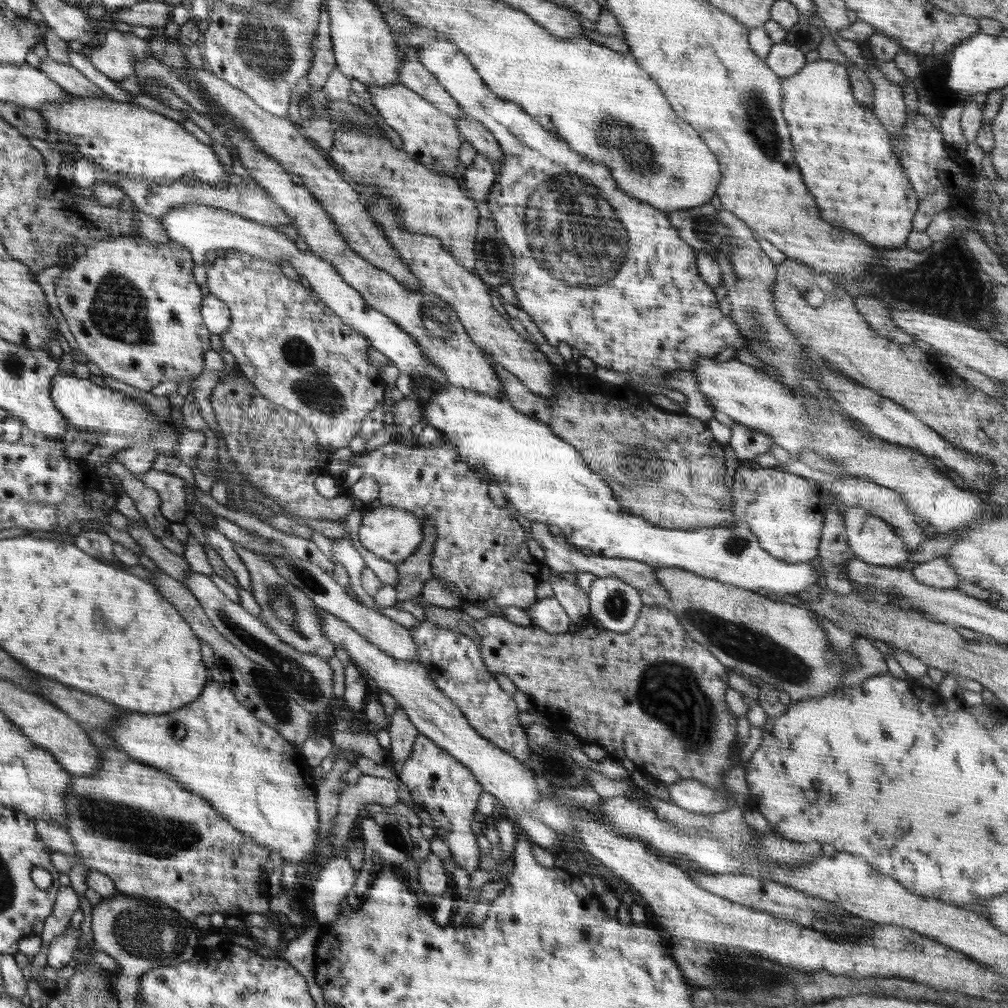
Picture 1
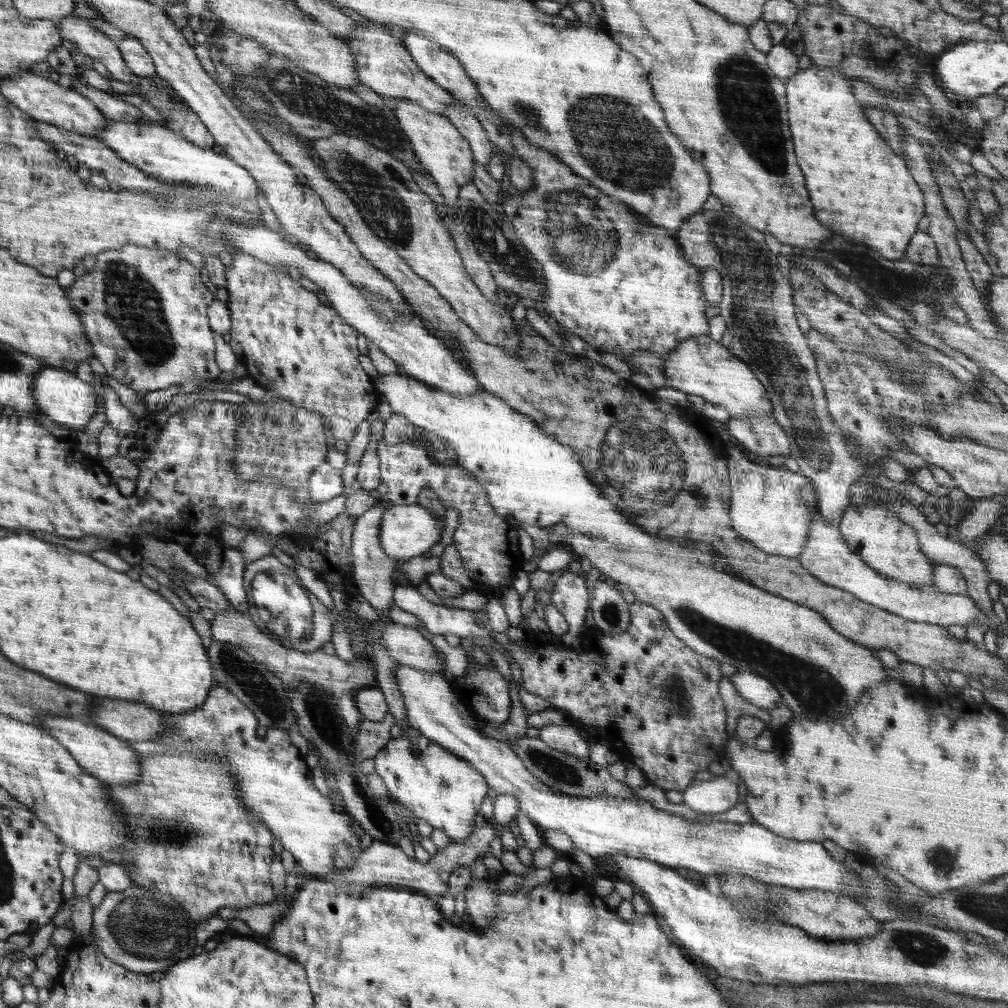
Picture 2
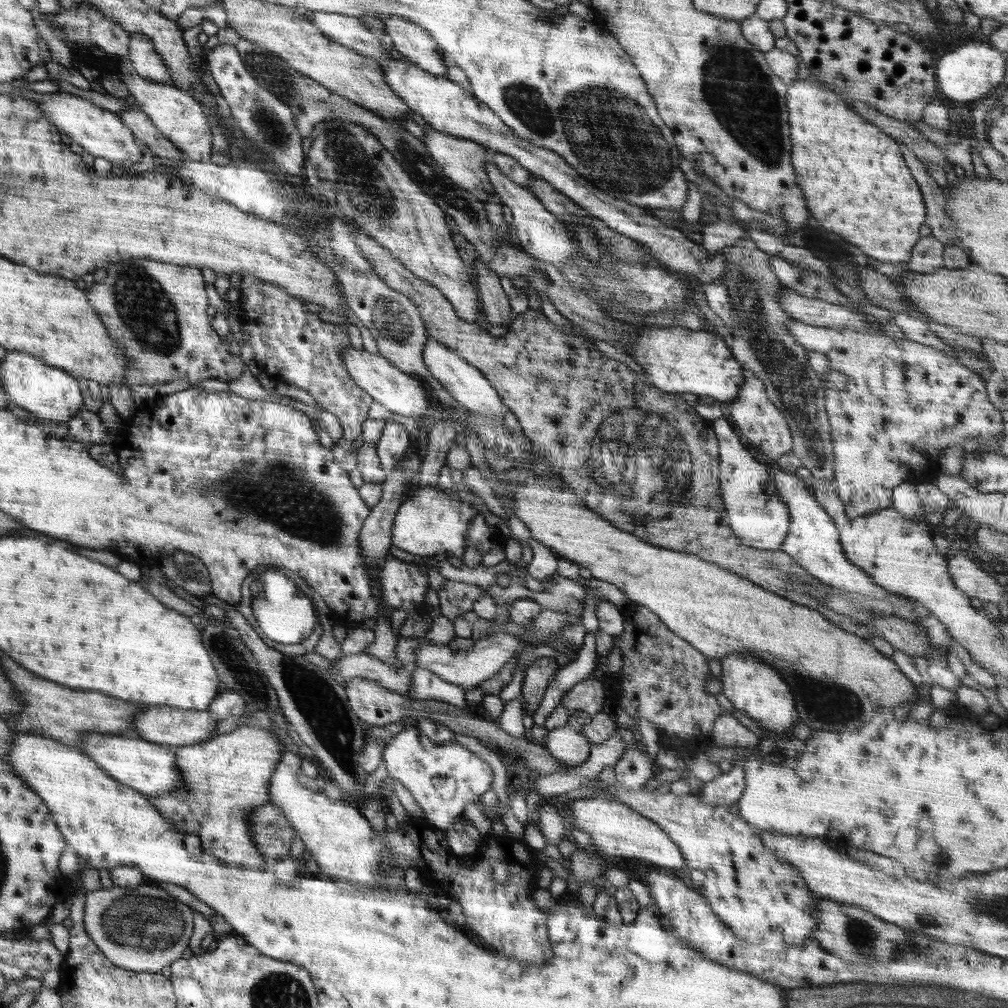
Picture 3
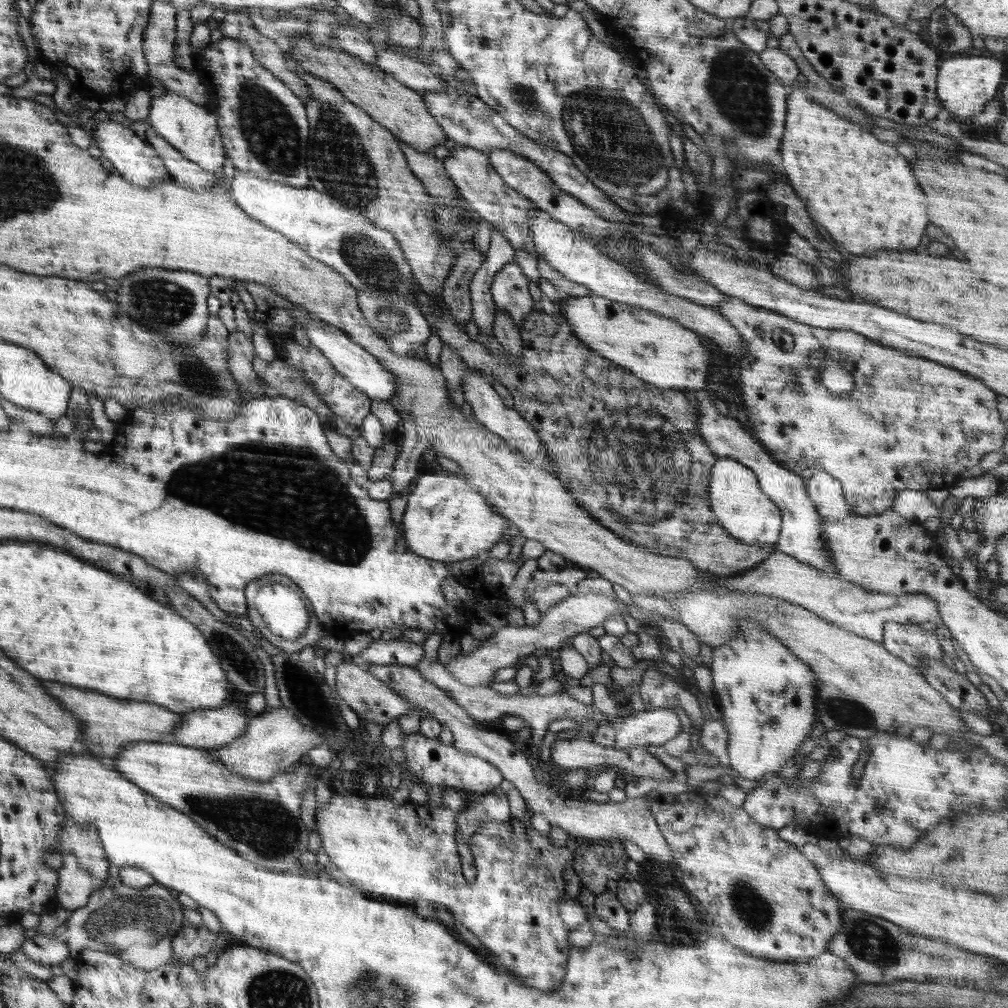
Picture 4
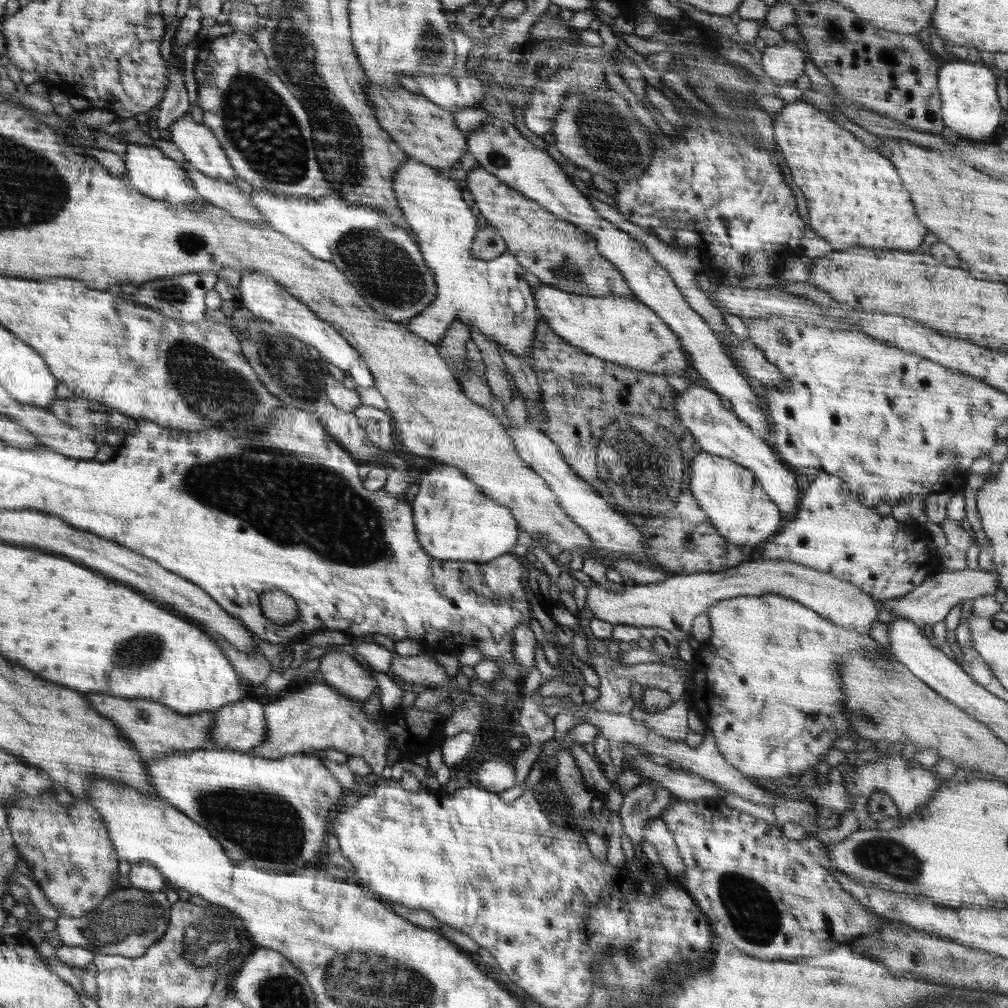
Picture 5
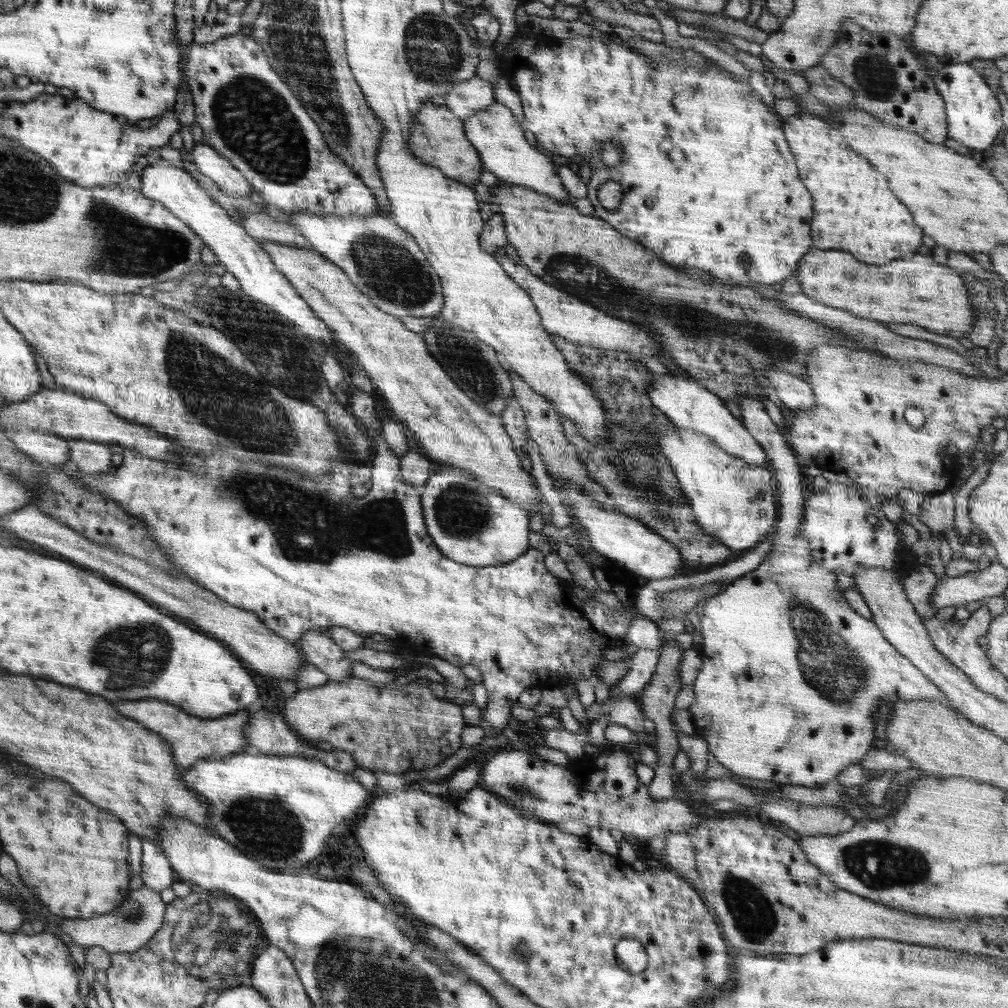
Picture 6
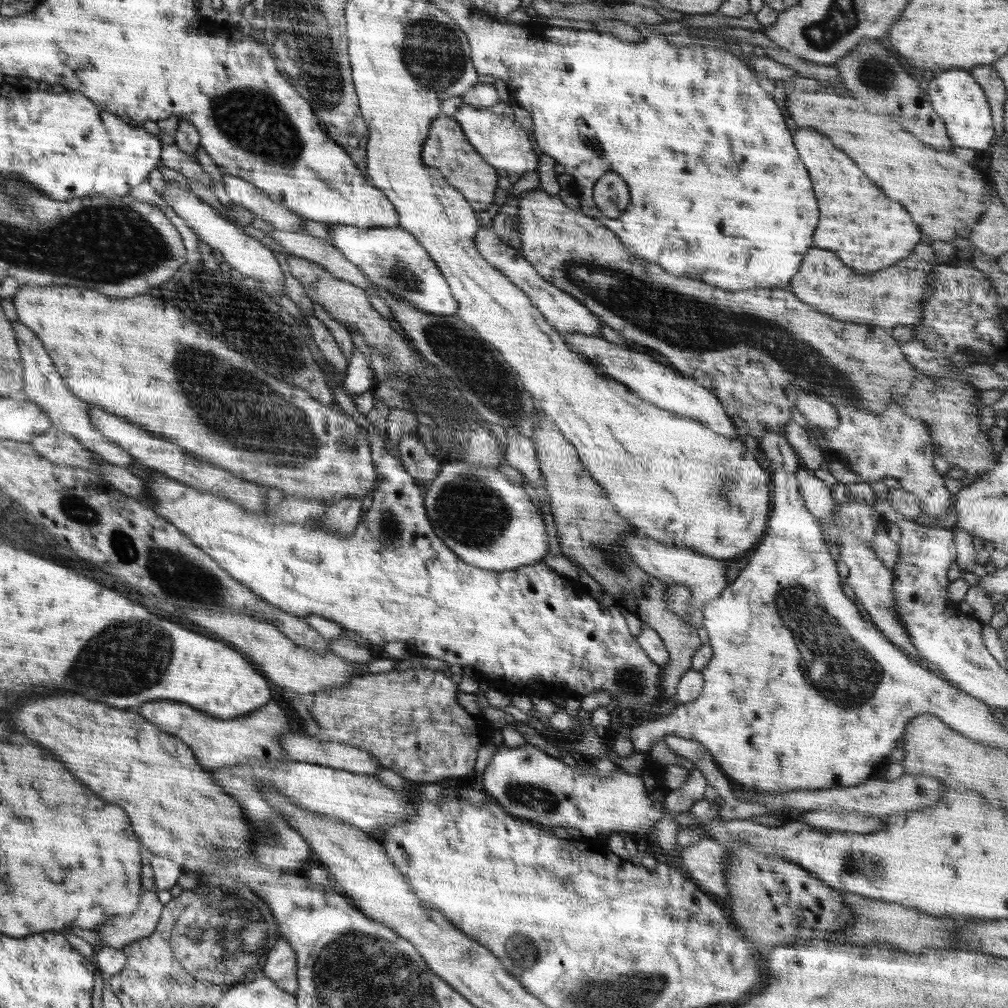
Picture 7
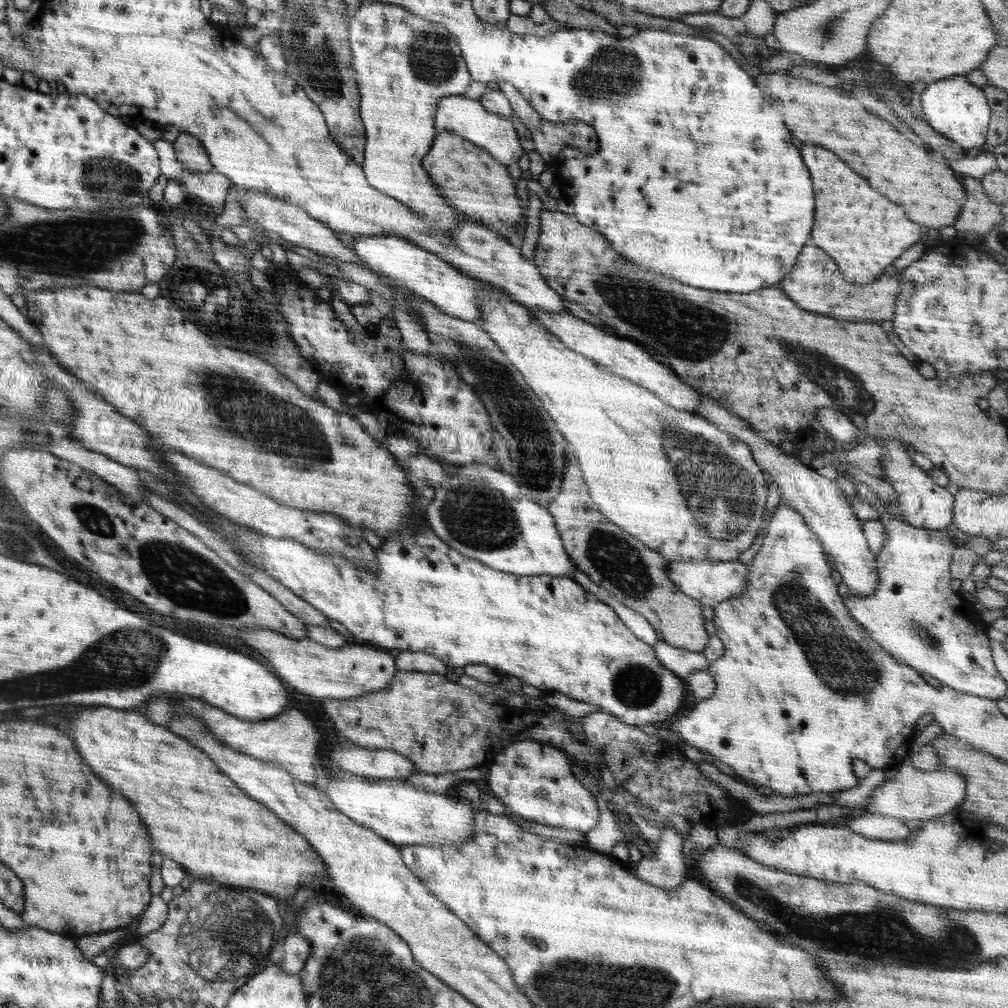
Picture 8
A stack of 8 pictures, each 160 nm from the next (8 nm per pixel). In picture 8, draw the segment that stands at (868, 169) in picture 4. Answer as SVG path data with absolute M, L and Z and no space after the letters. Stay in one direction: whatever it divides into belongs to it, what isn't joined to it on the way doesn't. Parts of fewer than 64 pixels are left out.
M804 144L800 154L814 182L816 214L810 234L812 244L834 258L844 280L858 285L874 282L886 266L893 264L906 248L920 240L920 226L904 216L902 206L876 194L864 178L854 174L830 150Z

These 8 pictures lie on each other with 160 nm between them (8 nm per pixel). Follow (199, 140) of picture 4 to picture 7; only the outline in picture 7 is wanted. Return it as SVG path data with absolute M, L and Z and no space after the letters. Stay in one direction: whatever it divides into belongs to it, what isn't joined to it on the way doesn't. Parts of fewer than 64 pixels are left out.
M224 172L222 175L227 195L235 204L240 204L256 217L270 222L278 230L306 232L302 228L303 217L268 198L259 187L240 177L234 177Z

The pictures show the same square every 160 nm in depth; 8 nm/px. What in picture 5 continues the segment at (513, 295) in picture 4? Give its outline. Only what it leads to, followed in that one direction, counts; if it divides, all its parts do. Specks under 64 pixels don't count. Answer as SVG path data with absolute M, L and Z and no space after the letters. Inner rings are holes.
M409 158L396 169L392 188L402 214L417 238L423 259L433 273L437 284L435 300L418 316L407 322L407 329L416 336L436 344L445 335L452 322L459 320L468 328L479 330L484 336L496 341L497 345L503 346L510 354L516 355L520 360L526 360L532 366L533 352L531 351L531 345L535 338L539 315L533 289L522 277L525 268L514 255L510 255L508 252L489 261L473 257L470 254L472 242L478 231L476 226L477 218L470 206L462 198L462 189L459 189L458 182L451 180L448 175L436 174L436 169L431 166ZM512 288L520 290L520 294L524 298L524 311L522 312L514 312L510 307L510 290Z

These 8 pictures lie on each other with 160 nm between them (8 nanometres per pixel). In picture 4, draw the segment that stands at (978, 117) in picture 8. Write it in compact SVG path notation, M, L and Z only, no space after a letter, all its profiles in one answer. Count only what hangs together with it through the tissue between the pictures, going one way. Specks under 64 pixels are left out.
M956 56L941 60L938 67L937 95L942 109L948 111L958 122L968 122L970 116L978 116L984 106L997 98L998 86L1002 84L1004 74L1003 59L994 56Z

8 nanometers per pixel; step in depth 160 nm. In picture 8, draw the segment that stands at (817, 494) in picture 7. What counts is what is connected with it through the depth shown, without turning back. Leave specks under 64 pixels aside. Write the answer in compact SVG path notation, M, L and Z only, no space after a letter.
M708 395L699 398L696 414L749 445L756 464L763 472L768 472L769 482L775 482L780 493L779 498L804 517L804 524L818 537L825 554L832 557L833 566L840 572L841 580L848 586L850 592L862 596L876 594L874 593L878 582L876 555L872 554L864 536L863 521L854 514L851 503L840 490L837 481L816 473L816 470L805 461L786 455L768 439L755 433L755 430L735 412L724 408Z

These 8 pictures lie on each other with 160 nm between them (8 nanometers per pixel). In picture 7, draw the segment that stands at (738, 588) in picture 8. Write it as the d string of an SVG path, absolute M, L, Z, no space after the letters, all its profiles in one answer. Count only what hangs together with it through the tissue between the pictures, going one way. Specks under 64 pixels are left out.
M633 529L627 536L621 536L619 540L632 555L633 561L651 574L654 578L665 584L686 584L690 586L692 598L689 600L689 607L693 610L703 610L710 601L718 598L724 588L729 584L726 582L726 570L728 562L724 565L721 560L698 554L686 548L678 548L662 544L648 535Z

